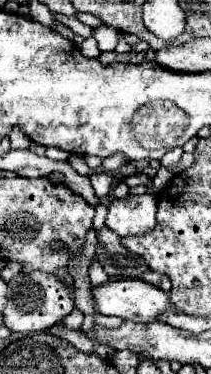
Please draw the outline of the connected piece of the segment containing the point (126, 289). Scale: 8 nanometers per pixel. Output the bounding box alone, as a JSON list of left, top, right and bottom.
[91,279,173,323]

